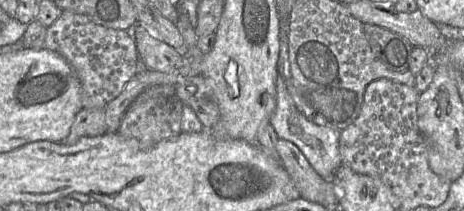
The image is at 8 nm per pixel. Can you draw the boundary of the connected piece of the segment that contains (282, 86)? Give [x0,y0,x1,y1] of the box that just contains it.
[270,19,342,180]

